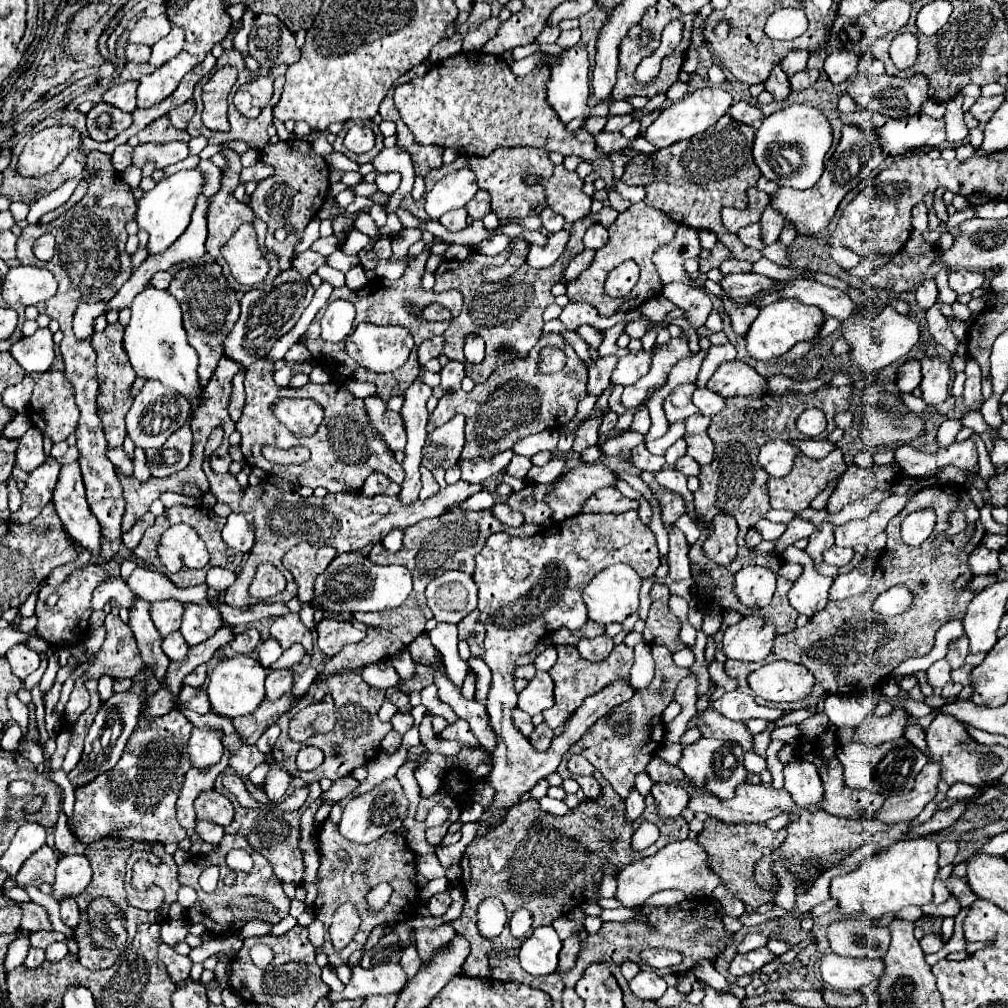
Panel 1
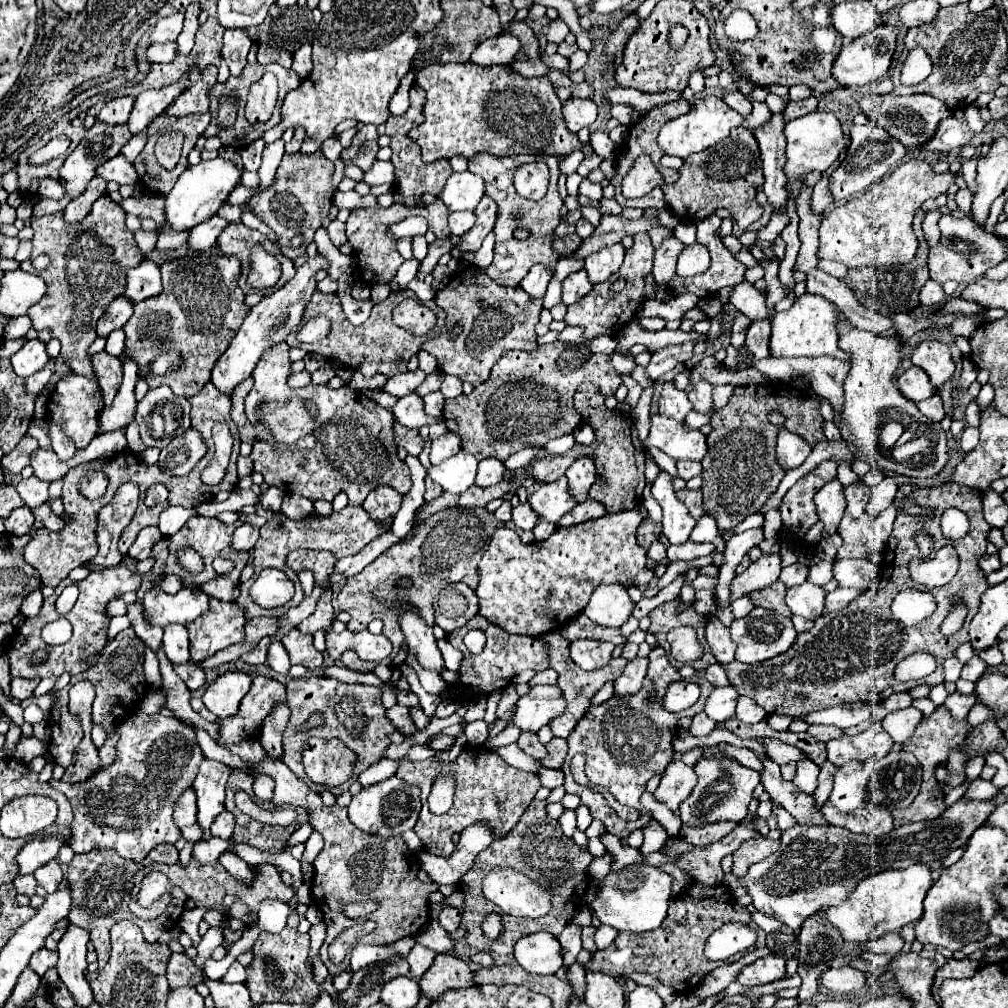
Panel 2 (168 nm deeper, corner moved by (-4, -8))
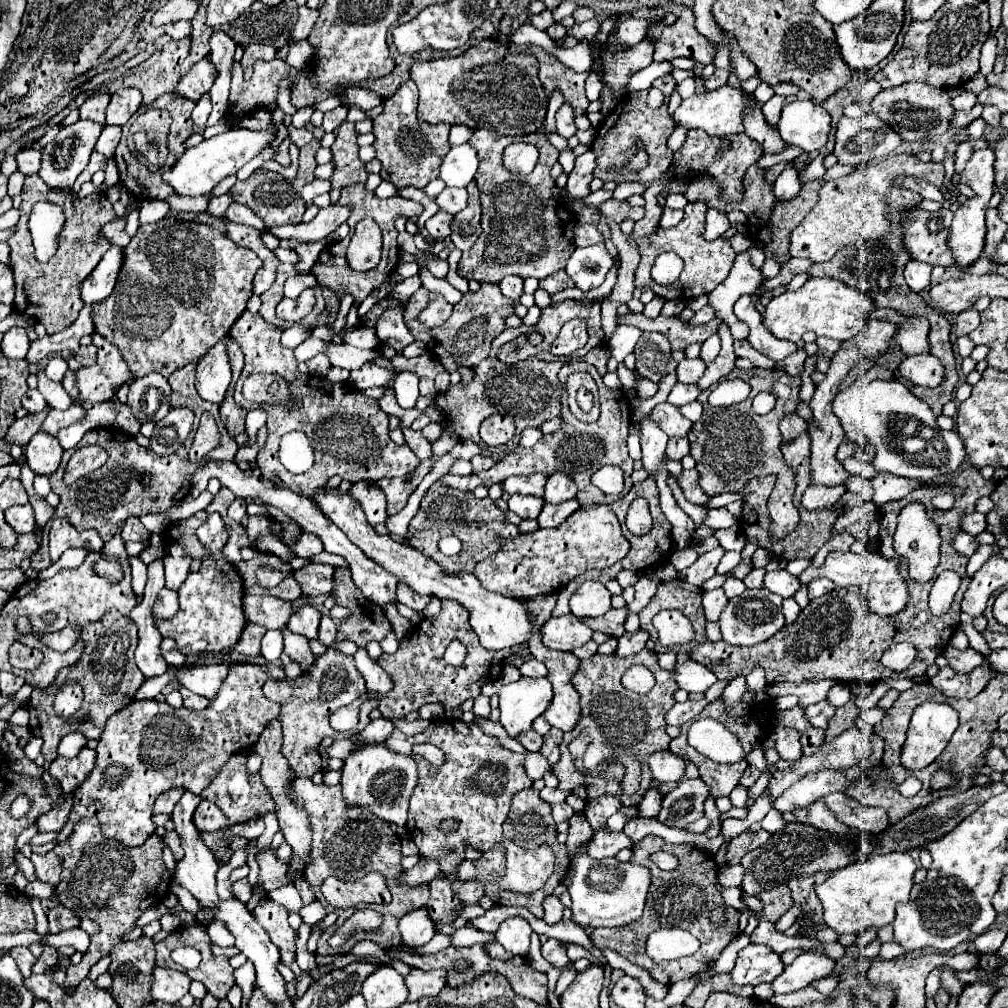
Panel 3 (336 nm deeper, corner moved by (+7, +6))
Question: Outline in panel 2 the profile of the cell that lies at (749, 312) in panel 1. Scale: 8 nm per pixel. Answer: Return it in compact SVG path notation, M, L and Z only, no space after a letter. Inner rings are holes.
M771 320L753 322L747 330L747 346L755 358L769 358L769 336L771 336Z

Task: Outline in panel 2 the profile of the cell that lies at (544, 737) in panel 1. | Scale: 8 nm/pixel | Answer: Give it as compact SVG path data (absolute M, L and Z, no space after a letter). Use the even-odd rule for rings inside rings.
M553 738L551 744L547 744L547 758L541 760L545 768L555 768L559 770L565 762L565 756L567 756L567 740L563 738Z

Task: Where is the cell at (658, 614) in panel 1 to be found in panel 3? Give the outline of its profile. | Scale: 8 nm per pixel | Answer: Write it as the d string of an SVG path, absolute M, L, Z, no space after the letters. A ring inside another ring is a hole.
M672 580L672 582L658 584L658 590L652 596L650 604L638 614L640 628L646 630L654 642L658 642L658 638L656 638L656 630L652 626L652 618L660 610L668 610L668 608L682 610L688 616L688 620L692 622L692 628L696 630L696 640L690 646L698 646L702 640L706 640L706 636L704 636L706 618L704 618L704 606L702 606L702 590L698 586L692 586L684 580Z

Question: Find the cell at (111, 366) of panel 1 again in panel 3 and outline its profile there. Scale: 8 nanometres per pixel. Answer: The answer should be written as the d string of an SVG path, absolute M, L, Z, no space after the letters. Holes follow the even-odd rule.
M90 344L90 346L80 346L80 350L68 360L70 364L70 370L76 370L80 366L90 366L96 362L96 346Z

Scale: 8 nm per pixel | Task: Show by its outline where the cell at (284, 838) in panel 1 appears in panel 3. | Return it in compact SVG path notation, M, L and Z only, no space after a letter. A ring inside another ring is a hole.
M234 754L218 772L218 776L210 782L208 788L204 788L202 798L212 800L218 804L222 814L234 822L248 822L256 816L266 816L268 812L276 812L276 804L260 776L250 776L246 772L246 758L242 754Z

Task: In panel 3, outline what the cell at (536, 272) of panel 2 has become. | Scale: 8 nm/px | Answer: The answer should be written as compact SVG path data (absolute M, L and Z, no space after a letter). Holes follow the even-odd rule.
M506 276L500 282L500 290L502 290L504 296L518 300L522 296L522 292L524 292L524 278L520 278L520 276Z

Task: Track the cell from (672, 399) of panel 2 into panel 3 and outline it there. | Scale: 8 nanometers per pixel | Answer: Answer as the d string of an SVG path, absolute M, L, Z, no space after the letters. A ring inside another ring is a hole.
M644 332L634 348L634 354L636 372L652 380L654 384L658 384L664 374L676 370L676 362L670 354L670 344L660 332Z

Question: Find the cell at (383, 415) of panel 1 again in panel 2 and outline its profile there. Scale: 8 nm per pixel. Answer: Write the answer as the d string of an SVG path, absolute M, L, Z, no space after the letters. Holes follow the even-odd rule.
M395 422L395 444L403 446L413 456L419 456L425 446L419 430L407 430L407 426L401 426L399 422Z

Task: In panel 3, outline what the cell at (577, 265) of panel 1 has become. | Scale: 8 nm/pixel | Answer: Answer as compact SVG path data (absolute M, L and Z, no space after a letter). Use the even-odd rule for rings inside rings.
M558 270L558 272L550 274L548 278L540 280L540 288L544 288L544 290L550 292L550 294L556 294L556 292L560 292L560 290L574 288L574 280L566 274L566 270Z

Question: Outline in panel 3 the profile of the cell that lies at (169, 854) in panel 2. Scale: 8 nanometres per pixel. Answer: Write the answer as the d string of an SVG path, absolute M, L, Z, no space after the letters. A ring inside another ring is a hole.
M92 818L76 824L74 832L64 842L58 842L54 846L54 852L62 860L60 884L56 886L58 902L74 910L80 918L90 918L100 926L100 932L90 936L90 952L84 954L80 964L68 966L64 986L70 986L70 992L74 992L90 968L102 956L108 956L110 948L122 942L124 936L136 928L136 924L130 922L136 922L136 916L140 916L150 904L162 902L170 888L172 876L162 860L162 838L158 834L150 836L140 848L128 848L120 842L108 840L100 832L98 820Z

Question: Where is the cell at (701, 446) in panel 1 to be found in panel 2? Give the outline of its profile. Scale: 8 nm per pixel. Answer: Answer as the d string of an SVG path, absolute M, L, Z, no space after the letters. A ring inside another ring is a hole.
M651 414L651 430L645 440L649 448L659 448L675 460L703 460L707 454L705 434L685 426L685 422L675 422L661 414Z

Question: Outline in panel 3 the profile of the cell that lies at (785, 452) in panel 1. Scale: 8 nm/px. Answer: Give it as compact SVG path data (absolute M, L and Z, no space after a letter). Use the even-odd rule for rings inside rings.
M792 414L792 416L786 416L782 422L780 422L780 434L782 434L782 440L784 442L790 442L790 440L796 440L800 434L806 432L806 422L798 416L798 414Z

